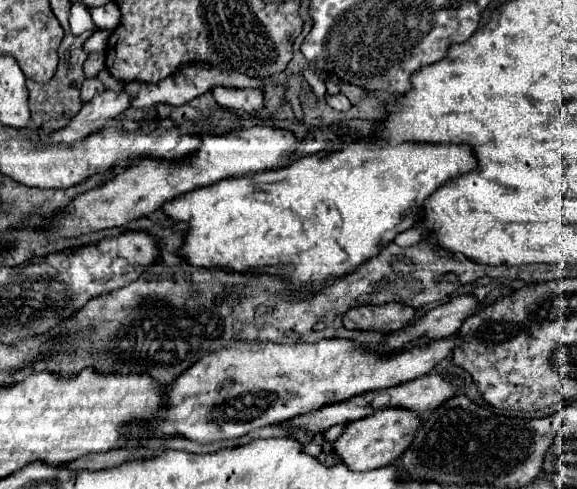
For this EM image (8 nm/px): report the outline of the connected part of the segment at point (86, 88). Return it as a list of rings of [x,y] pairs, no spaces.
[[[94,78],[94,80],[84,80],[82,92],[80,92],[80,100],[86,104],[86,102],[90,102],[96,94],[100,94],[102,90],[106,90],[106,88],[102,88],[102,82],[100,82],[98,78]]]

